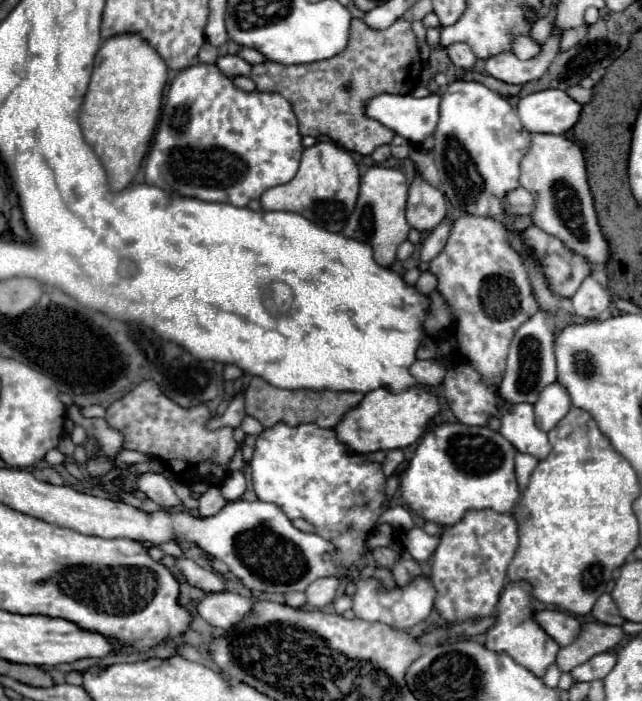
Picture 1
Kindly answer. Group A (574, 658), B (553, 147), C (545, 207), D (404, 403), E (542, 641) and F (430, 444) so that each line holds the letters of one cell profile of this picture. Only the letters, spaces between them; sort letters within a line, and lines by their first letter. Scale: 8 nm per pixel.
A
B C
D
E
F

